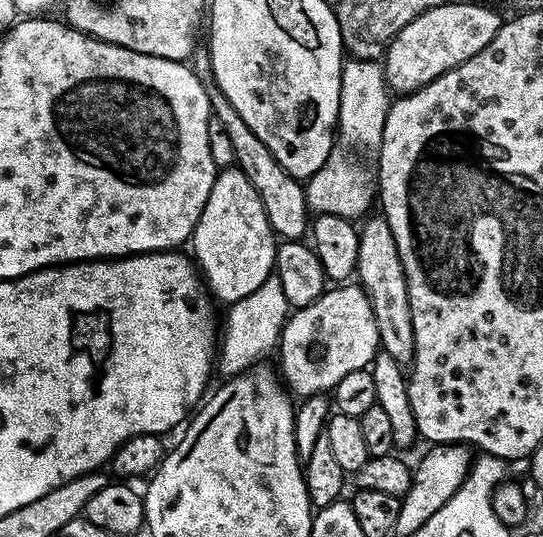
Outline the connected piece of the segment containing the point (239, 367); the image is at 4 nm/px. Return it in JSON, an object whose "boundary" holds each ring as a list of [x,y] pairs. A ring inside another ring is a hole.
{"boundary":[[[273,276],[254,288],[250,296],[231,303],[227,310],[228,315],[222,318],[222,329],[218,334],[218,353],[214,358],[214,366],[219,373],[220,370],[224,373],[225,379],[230,379],[263,363],[267,359],[264,357],[277,349],[280,334],[288,323],[290,307],[282,292],[282,283]]]}

